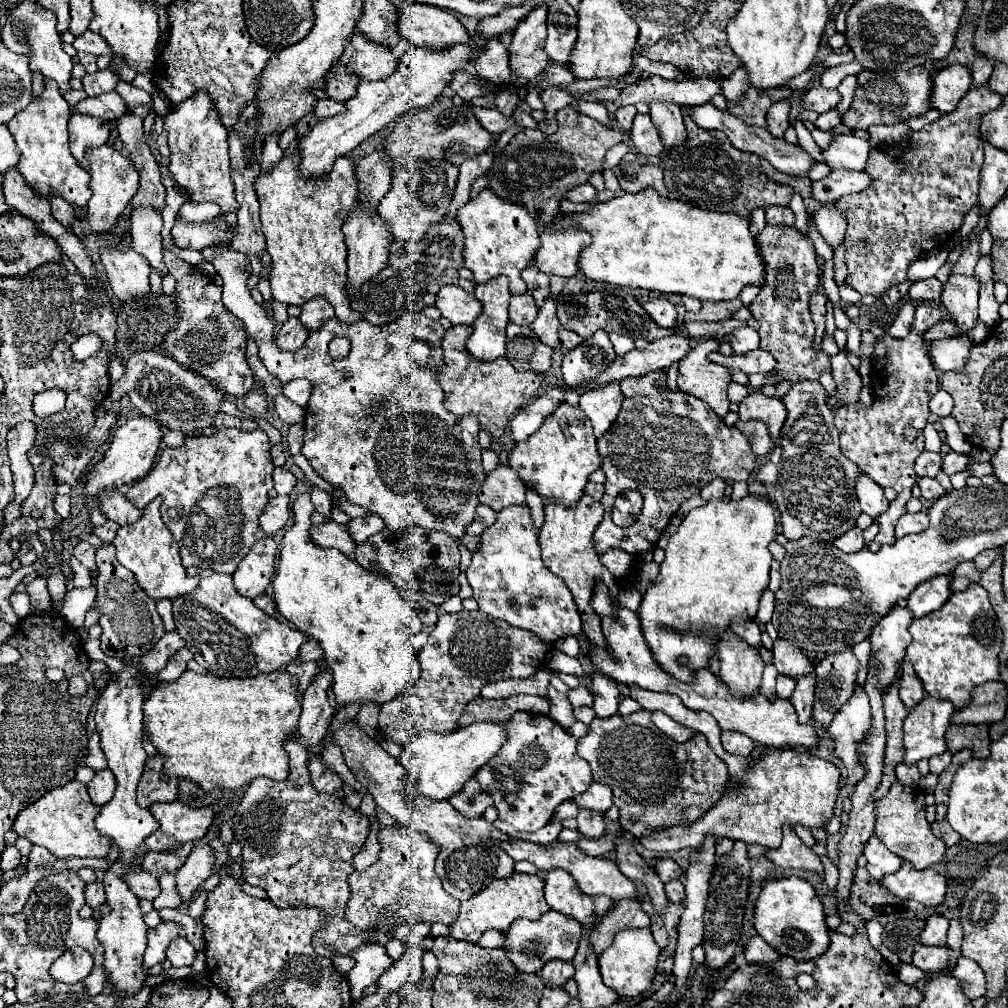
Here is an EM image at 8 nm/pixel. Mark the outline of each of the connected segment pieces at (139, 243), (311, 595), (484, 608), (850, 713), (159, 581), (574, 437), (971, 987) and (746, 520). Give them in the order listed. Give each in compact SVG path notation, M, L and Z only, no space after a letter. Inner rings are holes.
M136 208L132 214L132 240L134 240L134 250L146 258L146 262L160 272L160 276L166 274L162 256L162 216L154 208Z
M300 494L294 500L294 526L284 534L280 564L272 582L274 588L274 602L276 610L294 624L300 632L308 638L316 638L324 650L324 658L334 672L332 690L336 694L336 702L340 704L368 704L374 702L378 706L394 700L396 696L404 694L420 676L418 658L410 646L410 636L422 630L422 622L416 612L410 608L408 602L396 592L388 578L380 578L376 572L360 568L358 562L348 560L336 548L318 548L310 536L310 514L314 512L314 504L310 494Z
M512 506L498 512L496 524L482 532L482 544L466 570L480 612L506 620L510 626L530 630L544 642L582 634L582 620L564 580L554 576L540 558L528 506Z
M856 688L848 704L840 708L834 722L828 728L830 738L834 738L834 756L838 756L848 770L848 784L842 788L840 798L848 798L852 788L864 778L866 768L860 764L860 744L870 730L870 704L866 692Z
M162 498L152 500L144 508L142 518L136 524L128 524L128 526L118 528L116 538L112 540L112 544L116 546L118 562L122 566L126 566L136 576L138 586L144 588L144 592L150 598L154 598L156 602L164 600L164 598L174 600L178 596L184 596L184 594L192 592L198 586L198 582L200 582L198 576L188 578L184 566L180 564L178 544L172 540L170 530L166 528L166 524L160 518L160 504L162 504Z
M562 402L556 412L538 428L538 432L530 434L524 442L518 442L512 448L508 466L514 468L518 478L524 480L524 486L534 488L540 498L570 508L582 498L588 476L602 468L602 458L598 456L596 436L590 428L590 420L578 406Z
M960 956L956 968L950 974L962 982L962 988L964 988L964 992L966 992L966 996L970 1000L984 996L984 992L986 992L986 978L984 978L982 968L978 964L974 964L974 960Z
M746 496L742 498L740 502L732 502L732 500L710 500L706 506L700 506L700 508L694 508L690 510L680 528L676 530L676 534L670 536L668 540L668 546L666 546L666 558L664 562L660 564L660 574L656 578L656 582L646 590L646 594L642 596L642 604L640 604L640 610L638 610L638 616L640 616L640 626L642 626L642 632L644 632L644 638L646 638L646 644L650 646L650 652L654 656L654 660L658 662L658 666L662 666L670 676L682 680L682 682L694 682L694 674L702 668L708 668L708 662L710 658L714 656L716 652L716 640L720 636L720 632L726 632L730 624L734 622L742 622L742 620L752 620L756 616L756 610L758 610L758 600L762 596L762 592L768 588L768 580L770 580L770 562L772 562L772 554L768 552L768 544L774 540L776 536L776 510L774 510L774 504L770 504L766 498L758 498L758 496ZM686 656L688 662L686 664L680 664L678 658Z

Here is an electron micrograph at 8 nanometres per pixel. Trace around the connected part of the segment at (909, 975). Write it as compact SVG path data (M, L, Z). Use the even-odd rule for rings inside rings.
M900 964L898 966L898 978L904 982L904 984L918 984L918 982L928 982L930 980L930 974L922 972L920 968L916 968L914 964Z

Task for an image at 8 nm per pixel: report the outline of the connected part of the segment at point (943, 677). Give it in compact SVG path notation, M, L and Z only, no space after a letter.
M972 584L966 592L956 592L948 598L948 602L932 612L930 616L912 620L910 624L912 644L908 646L906 654L910 664L914 666L914 672L924 684L924 690L938 700L948 700L954 704L954 708L962 710L968 704L970 692L974 686L984 684L988 680L1000 680L1000 660L998 654L1002 650L1002 628L996 622L996 614L990 606L988 592L980 584Z

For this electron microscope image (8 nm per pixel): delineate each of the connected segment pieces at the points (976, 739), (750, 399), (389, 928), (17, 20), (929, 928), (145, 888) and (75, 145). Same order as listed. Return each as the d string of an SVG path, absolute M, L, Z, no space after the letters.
M950 726L946 732L946 746L950 754L956 754L964 748L972 750L974 758L986 758L990 756L990 736L988 736L988 726Z
M752 392L746 396L746 400L740 404L740 420L748 422L748 420L760 420L766 424L770 438L778 438L780 428L786 420L786 408L778 398L770 398L764 396L762 392Z
M402 824L382 828L378 832L378 842L382 848L378 860L368 870L348 876L350 900L344 912L346 920L358 930L374 930L374 934L380 932L403 942L408 939L406 930L417 922L454 924L460 902L444 892L442 882L434 872L434 862L440 852L438 844L426 834Z
M22 2L18 4L4 28L2 28L2 44L16 52L16 54L24 54L30 56L30 70L32 72L40 72L44 76L44 80L54 80L62 94L70 90L70 78L72 78L72 58L62 50L62 42L60 42L60 34L56 32L56 16L54 12L40 8L36 2Z
M932 914L920 932L920 942L924 946L946 946L946 932L948 932L948 918Z
M128 872L124 876L126 884L130 886L130 890L138 896L138 898L146 898L146 900L154 900L160 894L160 884L156 876L150 876L148 872Z
M72 112L68 120L68 130L70 130L70 152L74 154L78 164L86 170L88 168L88 162L84 156L86 148L106 144L110 136L110 126L106 120Z

